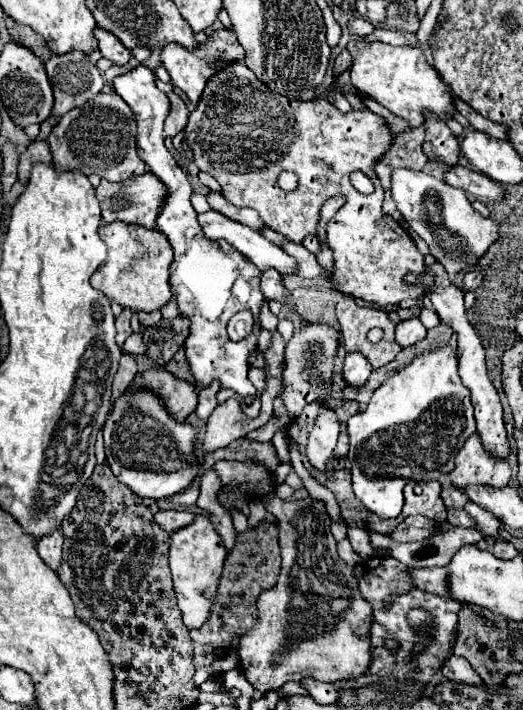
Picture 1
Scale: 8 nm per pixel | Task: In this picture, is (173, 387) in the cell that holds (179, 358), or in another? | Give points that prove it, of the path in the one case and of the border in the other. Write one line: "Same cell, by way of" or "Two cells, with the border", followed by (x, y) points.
Two cells, with the border (164, 368), (173, 376), (194, 385)

